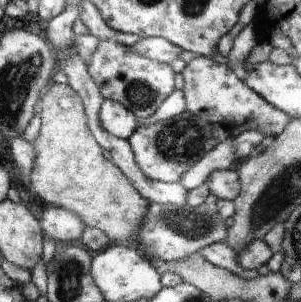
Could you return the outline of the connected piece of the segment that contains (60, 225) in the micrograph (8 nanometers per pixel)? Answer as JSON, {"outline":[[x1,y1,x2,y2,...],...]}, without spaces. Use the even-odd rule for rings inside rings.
{"outline":[[47,206,41,213,41,228,57,244,79,243,84,222,74,213,61,207]]}

